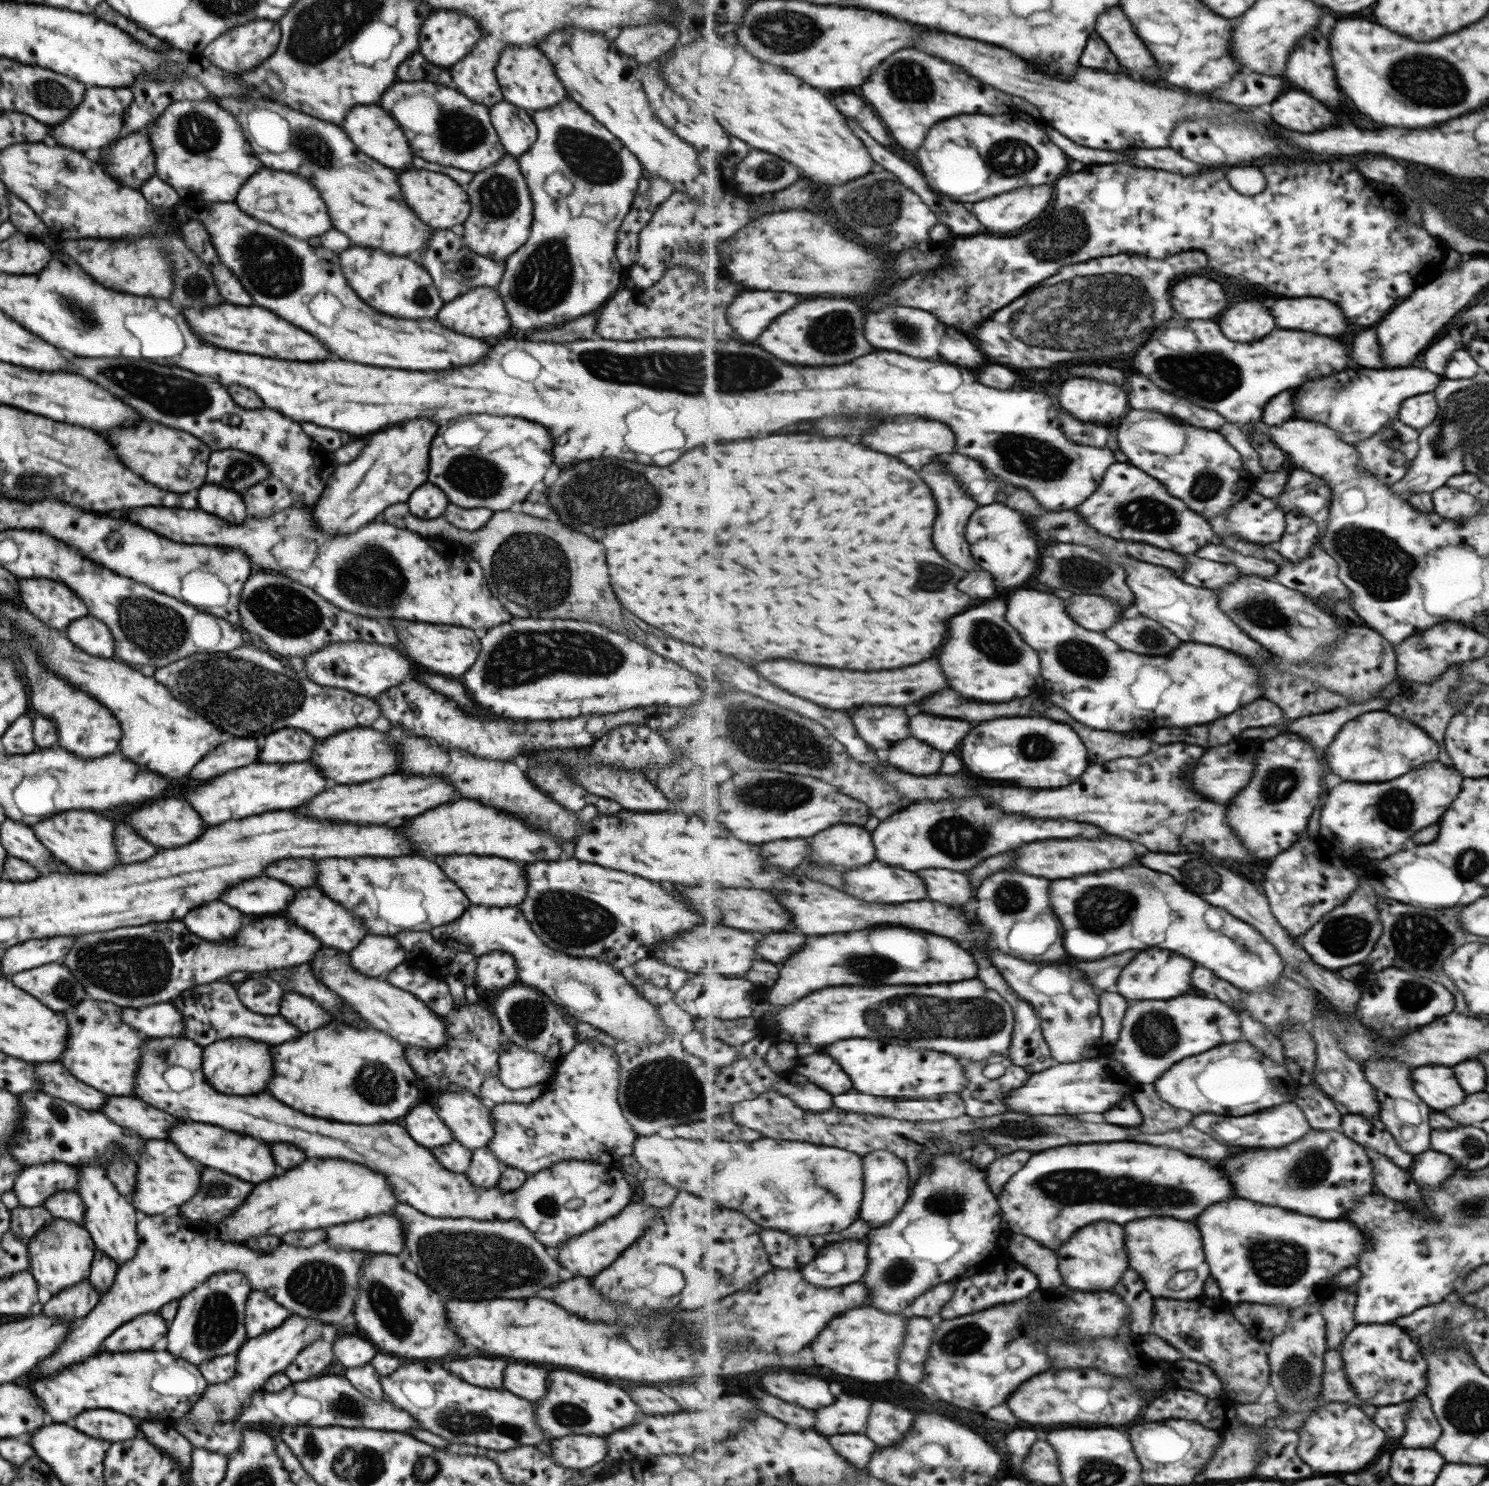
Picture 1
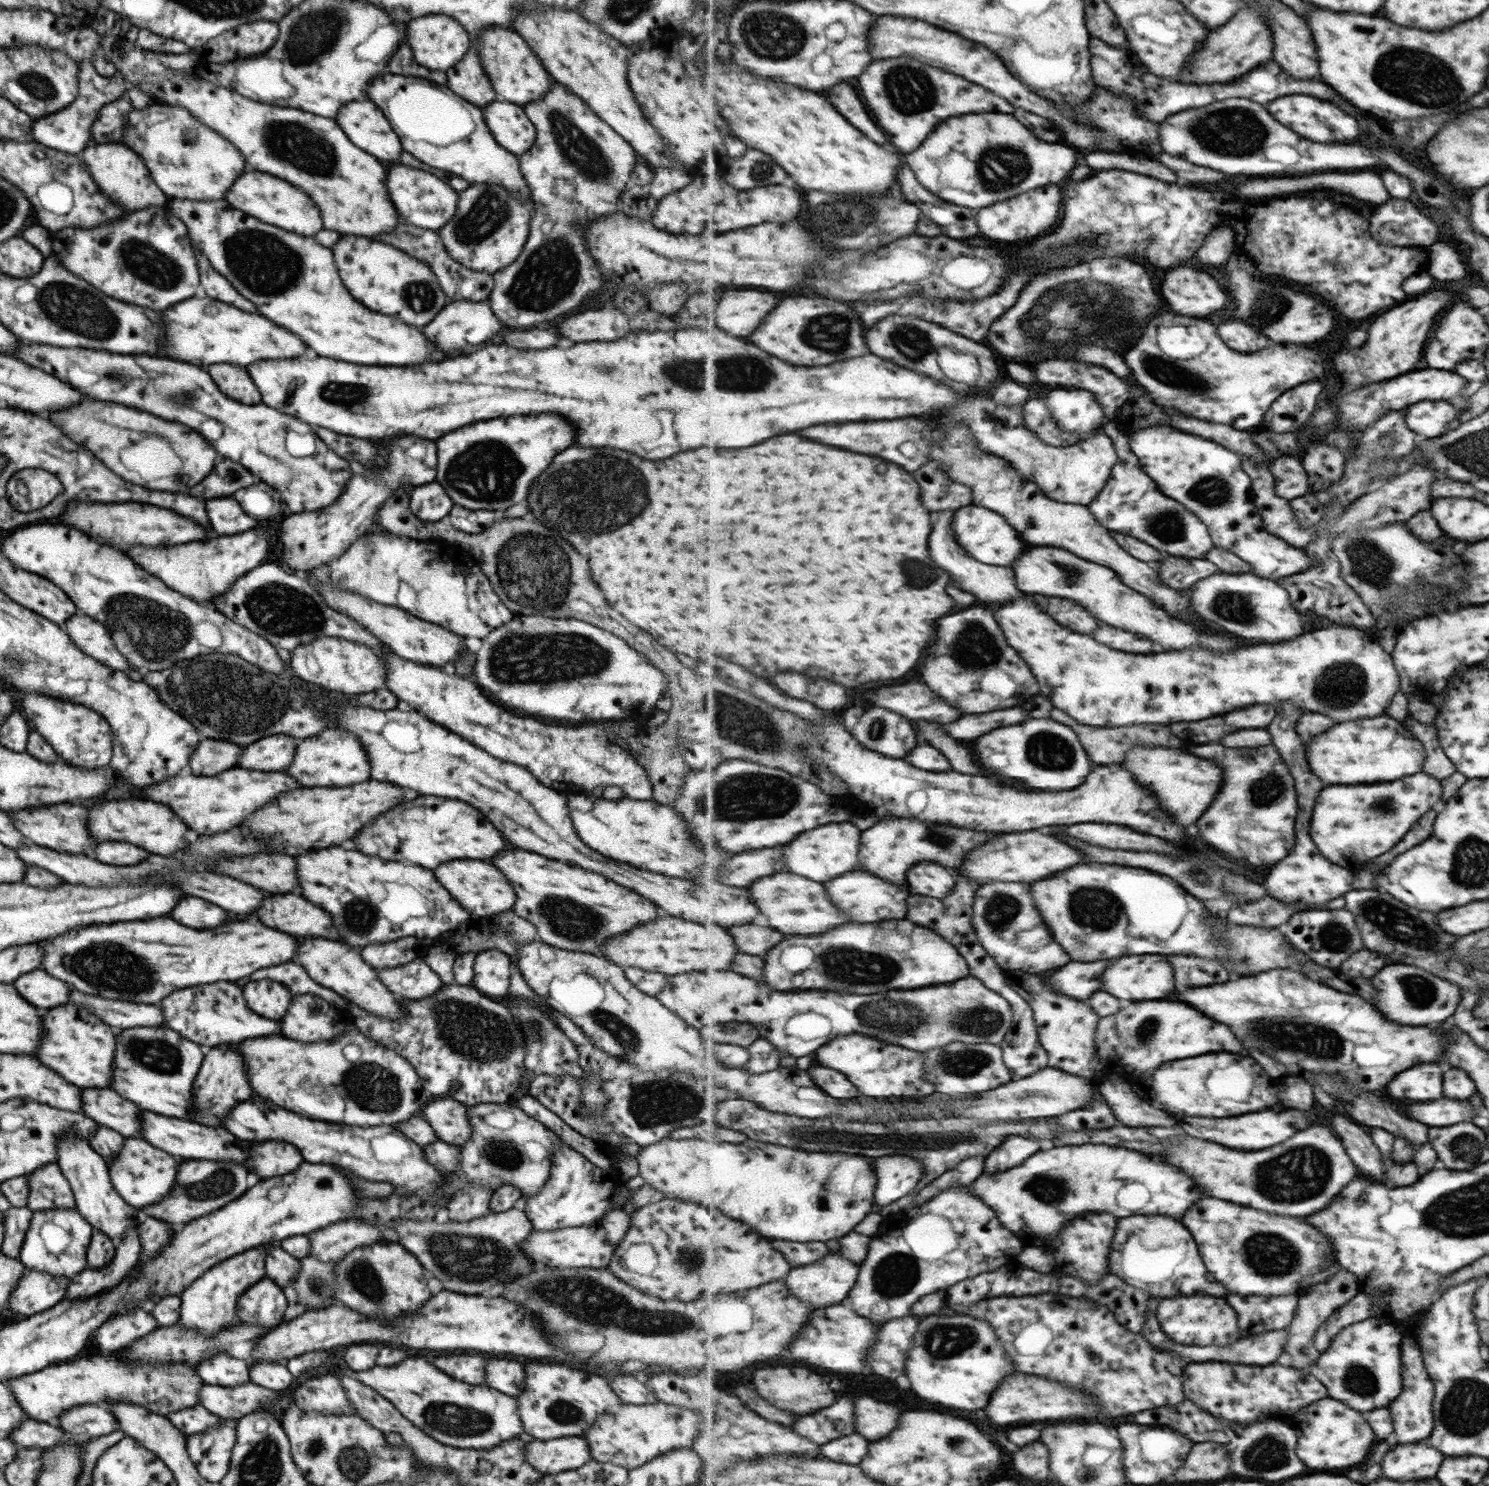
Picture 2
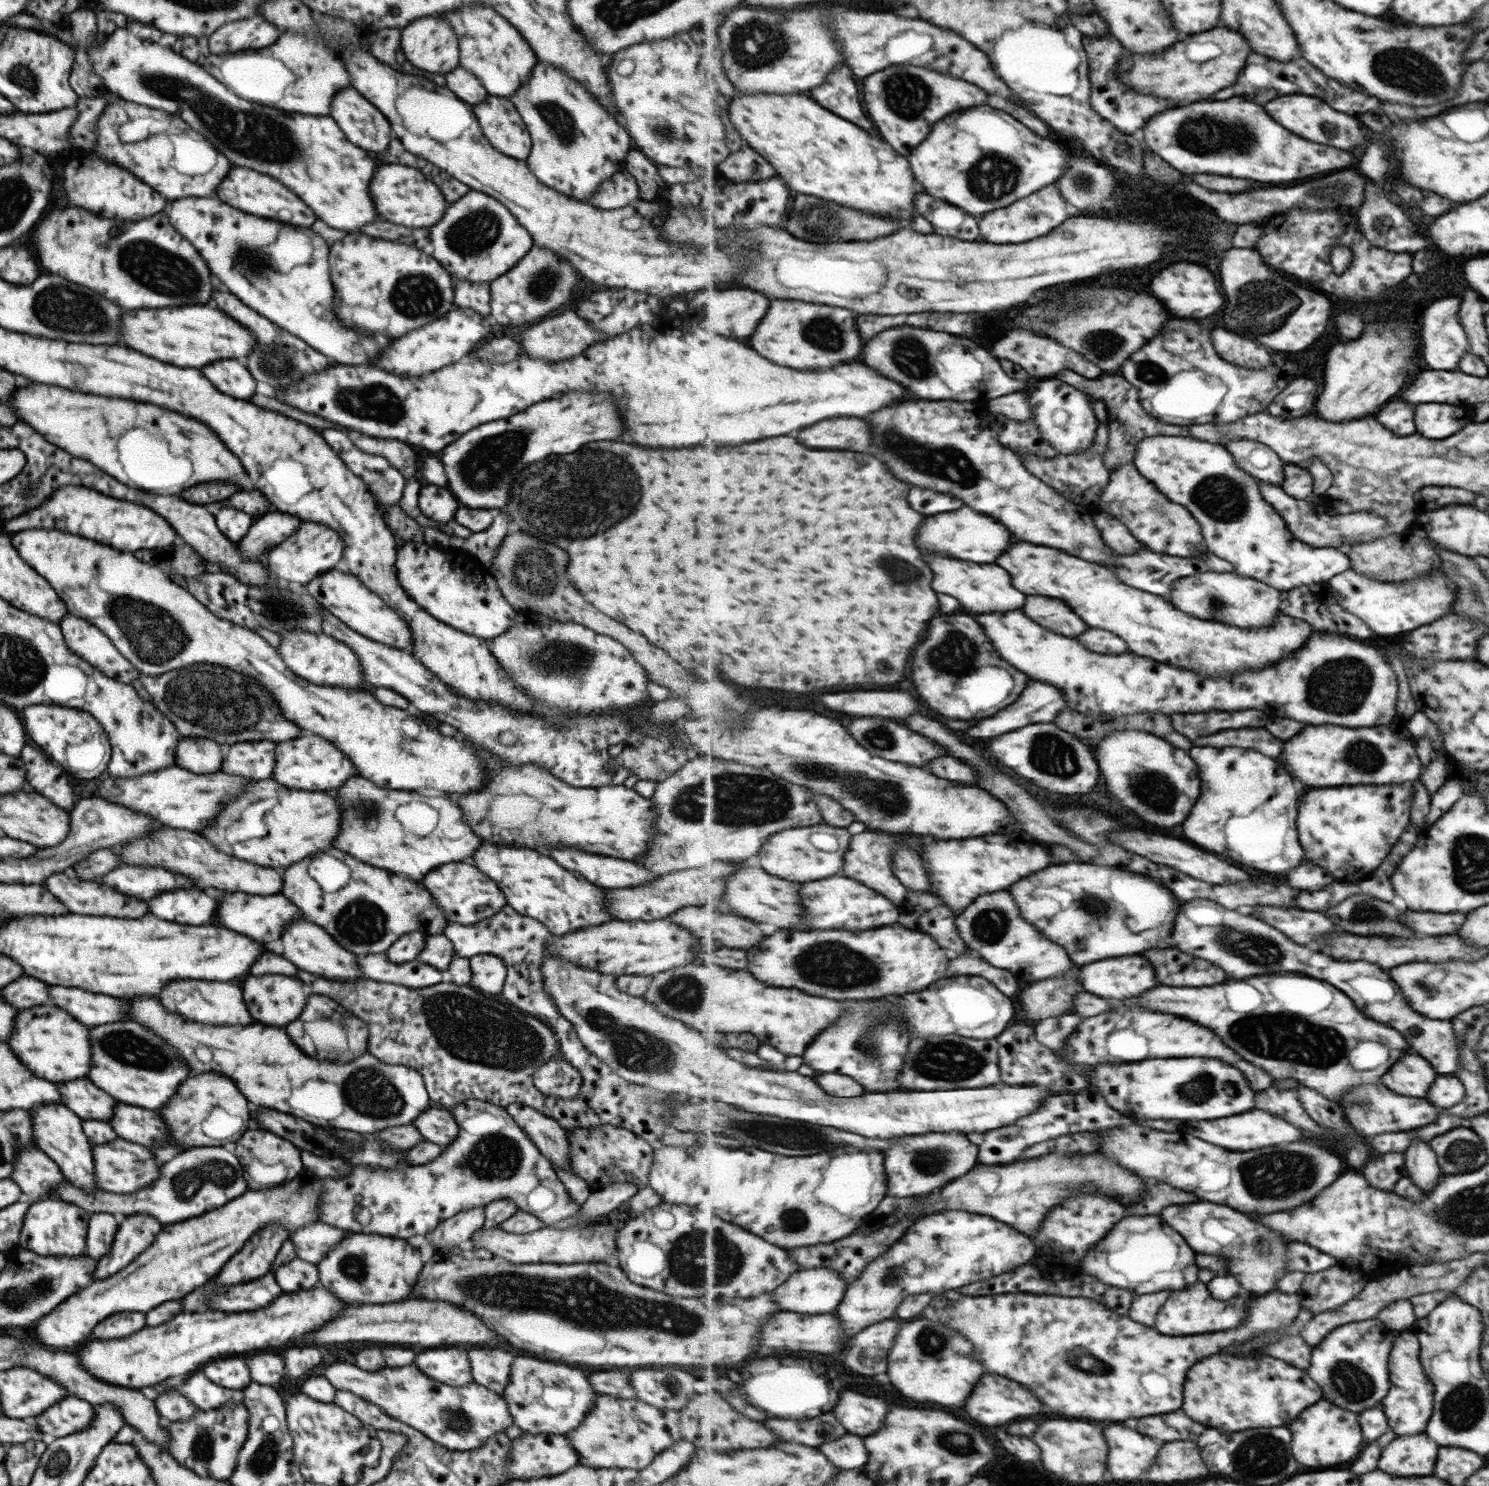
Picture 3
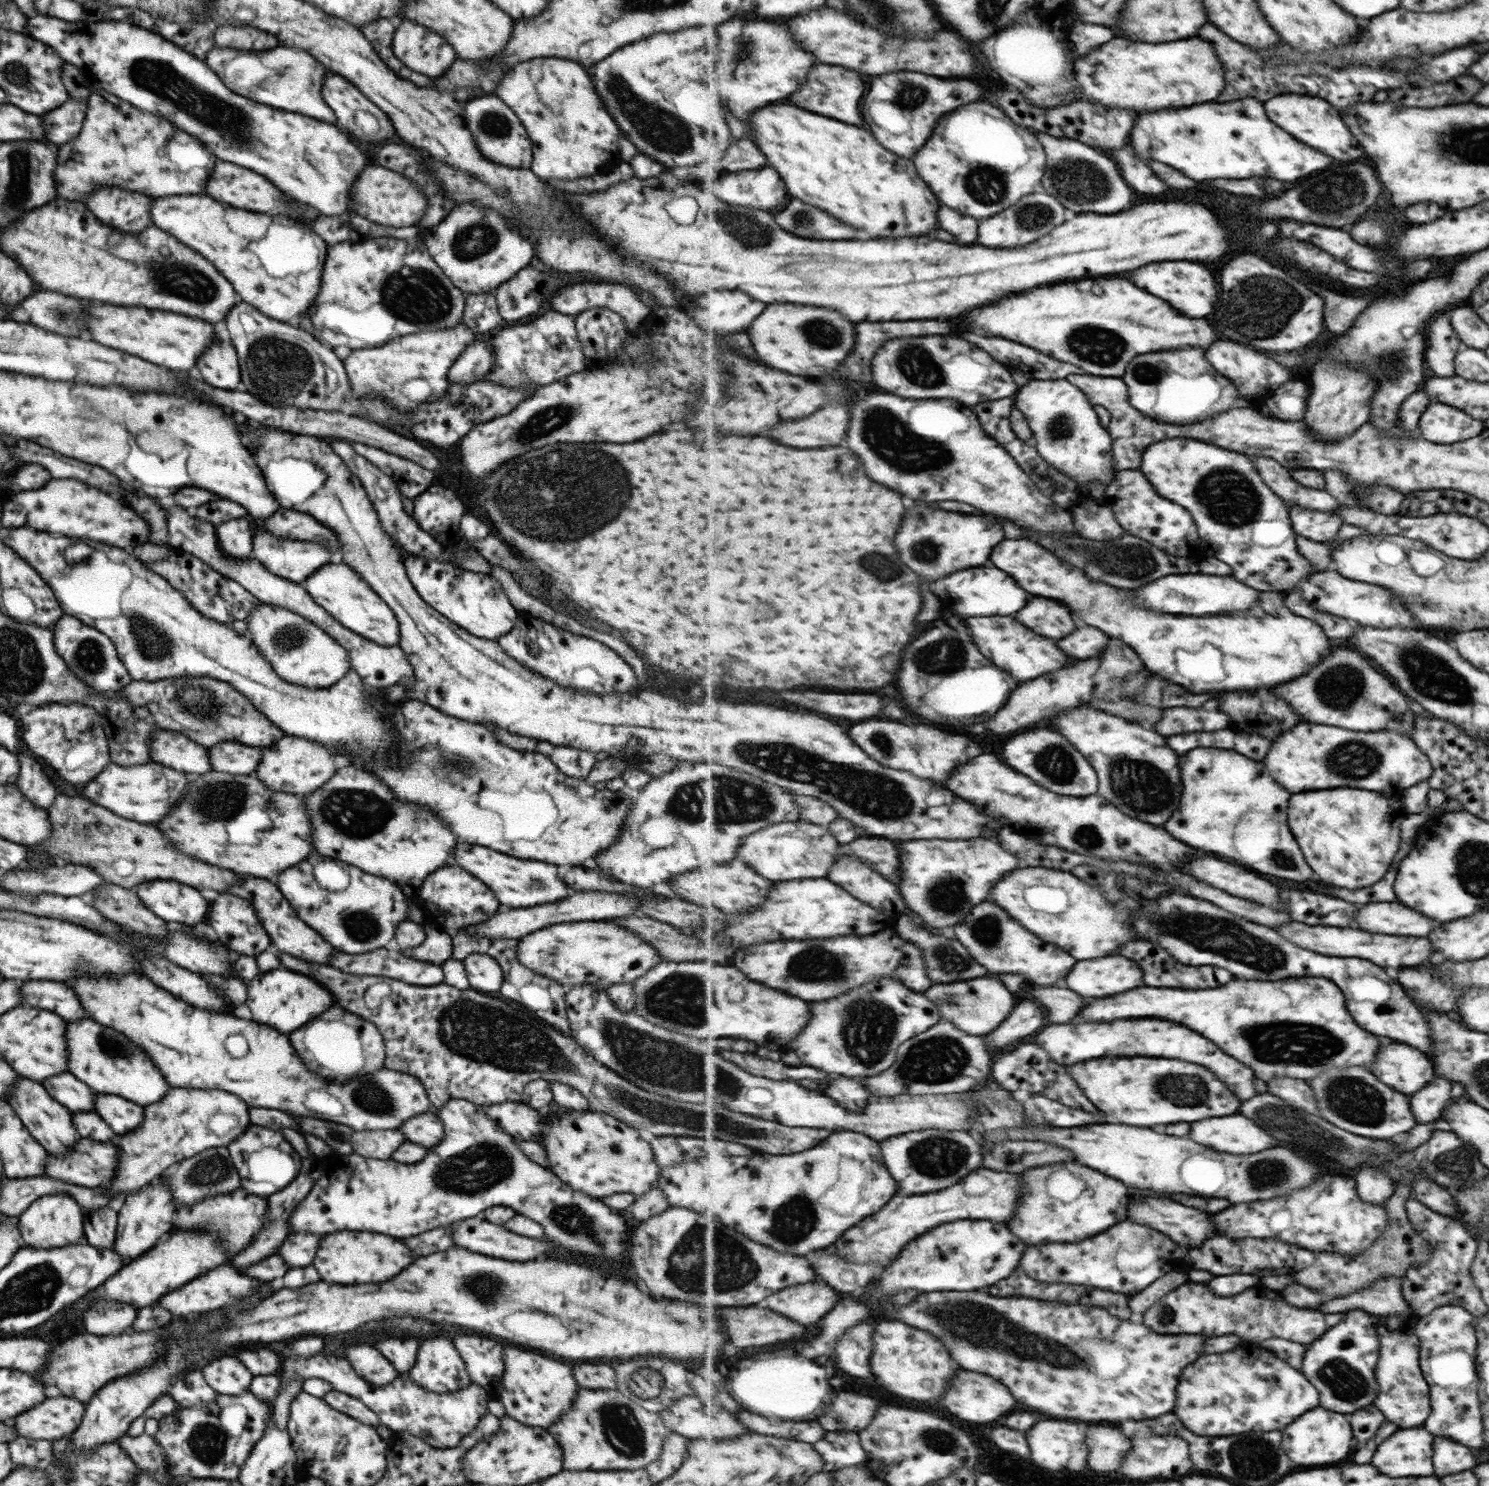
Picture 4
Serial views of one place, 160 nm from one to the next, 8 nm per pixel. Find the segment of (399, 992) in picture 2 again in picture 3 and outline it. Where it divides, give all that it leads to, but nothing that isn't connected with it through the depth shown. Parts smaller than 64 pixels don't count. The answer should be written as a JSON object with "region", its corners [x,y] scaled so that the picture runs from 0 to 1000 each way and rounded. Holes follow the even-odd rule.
{"region":[[[259,641],[239,643],[240,653],[245,659],[263,662],[273,665],[285,665],[296,661],[296,653],[283,648],[280,645],[265,649],[260,646]]]}

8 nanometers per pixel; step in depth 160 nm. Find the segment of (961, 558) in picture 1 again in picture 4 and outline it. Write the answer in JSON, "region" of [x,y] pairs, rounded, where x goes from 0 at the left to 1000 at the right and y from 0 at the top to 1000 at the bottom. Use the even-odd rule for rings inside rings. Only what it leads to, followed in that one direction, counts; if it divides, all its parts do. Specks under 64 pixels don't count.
{"region":[[[651,382],[641,385],[633,390],[629,390],[625,393],[625,397],[628,400],[632,400],[632,404],[640,405],[640,409],[645,415],[678,415],[684,412],[691,406],[692,400],[688,398],[676,385],[670,382]]]}

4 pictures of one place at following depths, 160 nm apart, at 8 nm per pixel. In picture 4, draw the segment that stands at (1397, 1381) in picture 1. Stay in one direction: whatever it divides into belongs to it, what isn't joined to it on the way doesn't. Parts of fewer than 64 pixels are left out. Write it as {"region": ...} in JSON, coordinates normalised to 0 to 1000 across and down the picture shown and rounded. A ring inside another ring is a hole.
{"region":[[[914,881],[905,882],[902,889],[895,892],[889,900],[879,904],[874,922],[884,935],[887,935],[887,947],[906,952],[921,945],[925,933],[923,921],[926,907],[922,889],[921,885],[918,882]]]}

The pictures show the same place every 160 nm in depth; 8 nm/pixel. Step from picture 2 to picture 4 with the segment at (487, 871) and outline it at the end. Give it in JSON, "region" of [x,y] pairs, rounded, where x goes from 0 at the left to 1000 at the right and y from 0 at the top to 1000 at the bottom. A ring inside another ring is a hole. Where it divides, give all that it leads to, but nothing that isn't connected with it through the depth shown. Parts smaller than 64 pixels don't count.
{"region":[[[308,583],[295,584],[291,588],[288,588],[288,591],[285,591],[285,594],[281,598],[281,604],[285,607],[285,611],[293,618],[293,620],[303,626],[326,620],[335,610],[330,599]]]}

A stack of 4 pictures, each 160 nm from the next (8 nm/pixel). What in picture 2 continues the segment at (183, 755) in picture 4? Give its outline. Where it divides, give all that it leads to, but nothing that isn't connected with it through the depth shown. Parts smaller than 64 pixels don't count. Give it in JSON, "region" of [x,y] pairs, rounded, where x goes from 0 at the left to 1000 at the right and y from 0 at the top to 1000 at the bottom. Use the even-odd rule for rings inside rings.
{"region":[[[142,497],[135,497],[127,509],[125,518],[132,522],[140,523],[158,516],[159,510],[161,510],[161,502]]]}

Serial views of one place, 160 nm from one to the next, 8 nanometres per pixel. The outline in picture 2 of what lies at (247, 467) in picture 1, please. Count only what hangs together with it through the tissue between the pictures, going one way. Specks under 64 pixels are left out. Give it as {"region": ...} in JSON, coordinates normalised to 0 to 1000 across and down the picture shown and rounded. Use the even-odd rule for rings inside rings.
{"region":[[[150,308],[147,311],[145,310],[140,320],[138,320],[134,326],[127,328],[126,331],[128,334],[134,334],[134,335],[147,335],[147,334],[154,334],[158,330],[171,324],[173,324],[173,322],[165,314]]]}

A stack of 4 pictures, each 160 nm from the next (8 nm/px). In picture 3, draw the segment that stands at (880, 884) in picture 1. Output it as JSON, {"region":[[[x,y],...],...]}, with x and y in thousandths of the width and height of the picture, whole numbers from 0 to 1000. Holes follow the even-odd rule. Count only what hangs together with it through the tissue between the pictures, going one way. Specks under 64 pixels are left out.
{"region":[[[555,591],[554,594],[543,594],[541,595],[541,626],[585,626],[596,622],[601,622],[604,619],[604,610],[594,603],[589,602],[586,598],[582,598],[574,592],[569,591]]]}

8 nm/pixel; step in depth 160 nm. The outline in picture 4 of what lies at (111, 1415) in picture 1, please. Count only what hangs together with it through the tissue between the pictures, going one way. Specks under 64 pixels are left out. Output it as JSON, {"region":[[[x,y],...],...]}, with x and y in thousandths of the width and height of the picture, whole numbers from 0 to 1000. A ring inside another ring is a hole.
{"region":[[[46,939],[30,940],[22,949],[11,952],[9,961],[11,966],[22,969],[36,970],[48,965],[54,958],[56,945]]]}

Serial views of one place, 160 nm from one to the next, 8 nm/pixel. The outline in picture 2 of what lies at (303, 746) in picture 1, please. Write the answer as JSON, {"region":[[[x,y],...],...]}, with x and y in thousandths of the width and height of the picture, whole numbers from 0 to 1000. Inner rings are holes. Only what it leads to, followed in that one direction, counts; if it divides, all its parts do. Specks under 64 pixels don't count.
{"region":[[[190,494],[175,497],[166,502],[163,501],[158,515],[166,518],[174,518],[174,520],[183,520],[183,518],[193,517],[197,511],[198,502],[199,498]]]}

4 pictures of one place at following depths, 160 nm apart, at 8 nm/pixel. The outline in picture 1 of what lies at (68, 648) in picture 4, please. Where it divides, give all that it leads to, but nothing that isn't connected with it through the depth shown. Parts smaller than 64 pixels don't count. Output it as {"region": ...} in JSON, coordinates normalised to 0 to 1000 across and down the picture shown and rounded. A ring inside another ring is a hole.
{"region":[[[60,413],[47,419],[42,427],[52,437],[66,443],[73,443],[77,440],[77,431],[70,419]]]}

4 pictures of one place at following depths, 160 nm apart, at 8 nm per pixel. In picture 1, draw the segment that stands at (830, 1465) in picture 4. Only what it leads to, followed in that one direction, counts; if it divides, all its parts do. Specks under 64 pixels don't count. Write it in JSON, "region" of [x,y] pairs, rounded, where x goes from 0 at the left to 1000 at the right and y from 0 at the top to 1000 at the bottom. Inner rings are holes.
{"region":[[[563,965],[557,968],[562,977],[570,982],[570,984],[578,989],[581,989],[584,983],[586,983],[585,978],[588,977],[588,970],[578,965]]]}

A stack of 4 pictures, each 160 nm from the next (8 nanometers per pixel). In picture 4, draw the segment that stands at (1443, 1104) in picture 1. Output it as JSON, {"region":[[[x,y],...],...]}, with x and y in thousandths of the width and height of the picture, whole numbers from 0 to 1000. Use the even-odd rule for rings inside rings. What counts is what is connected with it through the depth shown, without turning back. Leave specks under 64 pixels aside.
{"region":[[[930,699],[927,712],[925,712],[925,717],[921,717],[920,721],[930,728],[930,731],[936,731],[936,734],[941,734],[941,736],[949,736],[964,723],[961,719],[956,708]]]}

